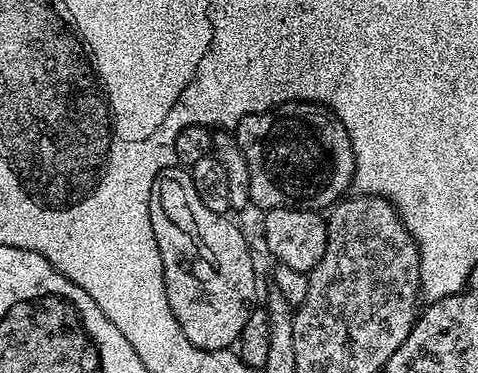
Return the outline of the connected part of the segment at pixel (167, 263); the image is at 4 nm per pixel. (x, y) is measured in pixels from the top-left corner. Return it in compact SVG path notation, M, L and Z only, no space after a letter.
M174 164L155 176L150 192L151 228L155 232L155 244L159 244L159 256L163 260L163 276L167 304L183 328L183 336L200 350L227 350L237 345L237 337L247 324L247 316L255 309L257 298L257 270L249 255L249 242L245 234L232 222L232 217L216 214L199 200L195 192L192 173Z

